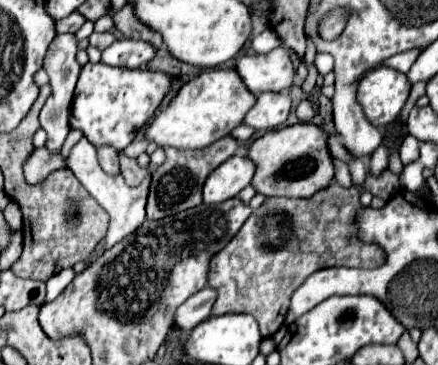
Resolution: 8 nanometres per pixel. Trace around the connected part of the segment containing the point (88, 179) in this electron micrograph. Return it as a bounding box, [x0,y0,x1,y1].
[66,141,150,247]

